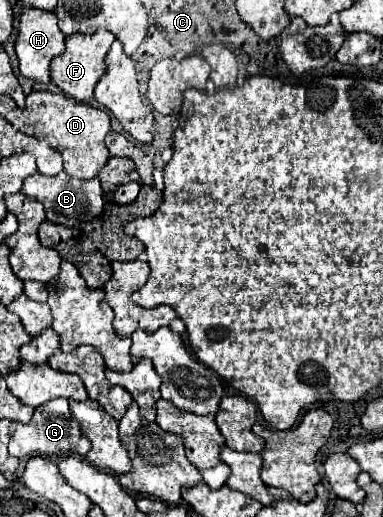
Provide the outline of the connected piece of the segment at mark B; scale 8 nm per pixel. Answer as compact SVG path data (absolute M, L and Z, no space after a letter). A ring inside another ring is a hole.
M64 171L54 175L54 177L46 177L42 173L34 173L34 175L26 177L22 191L26 195L36 197L38 201L42 201L48 221L58 223L58 225L66 225L66 227L78 225L84 217L86 219L96 217L102 211L102 207L104 207L102 189L100 189L100 181L98 179L90 179L90 181L74 179L74 177L68 177Z

